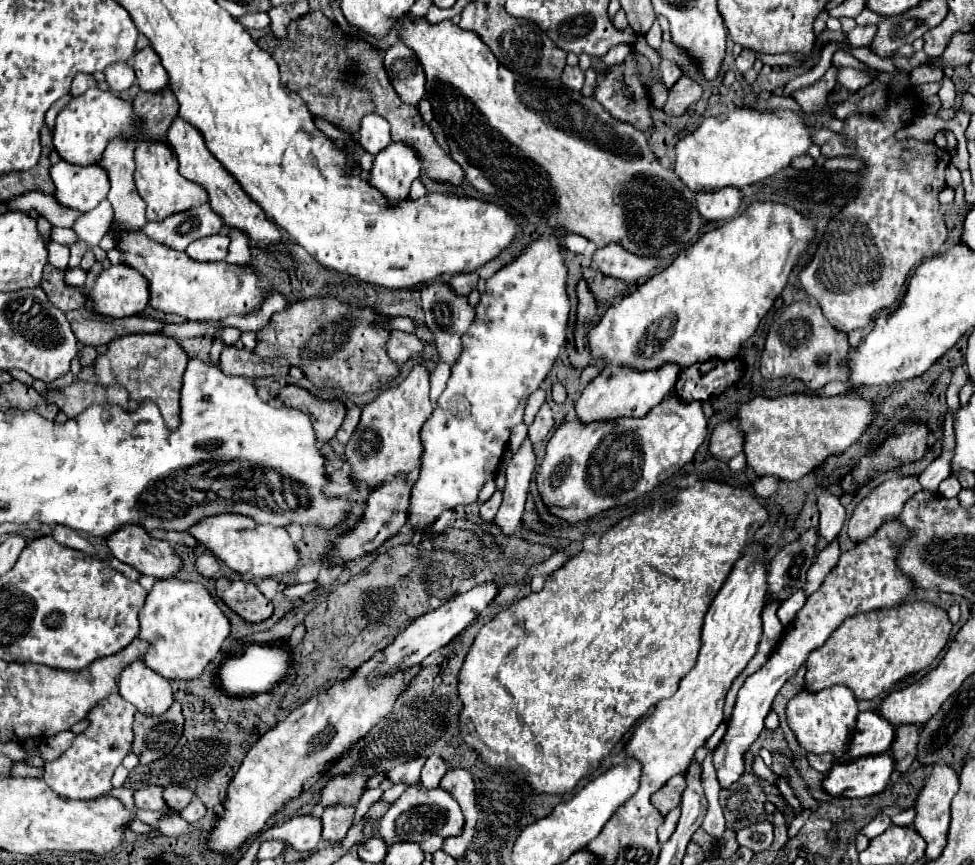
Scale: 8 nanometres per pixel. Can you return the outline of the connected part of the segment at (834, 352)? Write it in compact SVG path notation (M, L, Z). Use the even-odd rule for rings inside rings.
M793 303L789 305L769 327L765 349L761 355L761 365L759 371L765 379L779 379L779 377L795 377L803 381L809 389L817 391L829 381L843 381L847 379L847 371L839 367L839 359L847 355L849 351L847 335L837 331L821 313L819 305L809 305L809 303ZM815 355L831 355L831 363L827 367L815 367Z

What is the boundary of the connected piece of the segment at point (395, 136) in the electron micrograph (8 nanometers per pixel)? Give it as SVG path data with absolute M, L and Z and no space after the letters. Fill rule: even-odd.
M309 13L289 25L289 35L277 41L273 35L265 35L257 45L271 53L281 69L281 81L291 91L299 93L311 115L323 117L343 131L357 133L365 115L377 113L391 123L391 139L415 149L423 163L423 173L439 183L451 183L459 187L465 181L465 173L449 153L435 141L433 131L421 119L415 105L407 105L399 99L383 69L381 53L359 39L347 39L347 35L333 25L323 13Z

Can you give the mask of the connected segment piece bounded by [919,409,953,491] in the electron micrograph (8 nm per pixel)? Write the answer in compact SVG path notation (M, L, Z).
M947 409L945 413L945 425L943 425L943 433L945 433L945 441L943 441L943 455L939 459L935 459L921 475L919 475L919 483L923 489L927 491L937 491L939 483L943 479L949 477L949 467L947 463L951 463L951 423L953 423L953 417L950 409Z

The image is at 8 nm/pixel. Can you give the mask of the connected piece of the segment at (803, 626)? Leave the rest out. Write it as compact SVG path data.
M887 521L879 527L875 535L871 535L863 543L857 543L855 549L843 553L837 565L821 583L821 587L807 599L803 609L797 613L795 621L789 627L785 627L785 635L769 655L767 663L757 673L747 677L747 681L737 693L737 701L735 701L731 719L727 723L727 733L721 745L717 745L717 749L713 751L713 765L715 765L717 781L721 789L729 789L743 775L745 753L763 731L763 721L771 711L771 703L777 691L791 675L797 673L797 669L805 663L807 655L813 649L819 649L847 617L853 617L861 611L895 607L909 595L909 591L913 589L913 583L895 565L897 547L907 537L909 537L909 531L903 529L903 525L899 525L897 521Z

